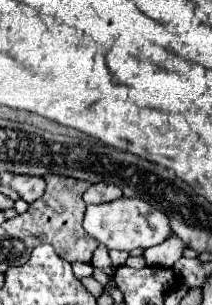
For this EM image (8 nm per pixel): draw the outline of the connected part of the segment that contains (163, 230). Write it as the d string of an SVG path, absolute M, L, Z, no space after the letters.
M116 199L112 203L102 205L88 205L86 217L84 217L84 229L90 237L94 237L98 243L106 245L108 249L118 251L132 251L132 249L148 249L152 245L158 245L160 241L168 239L170 235L170 223L168 217L152 207L150 203L142 199Z

